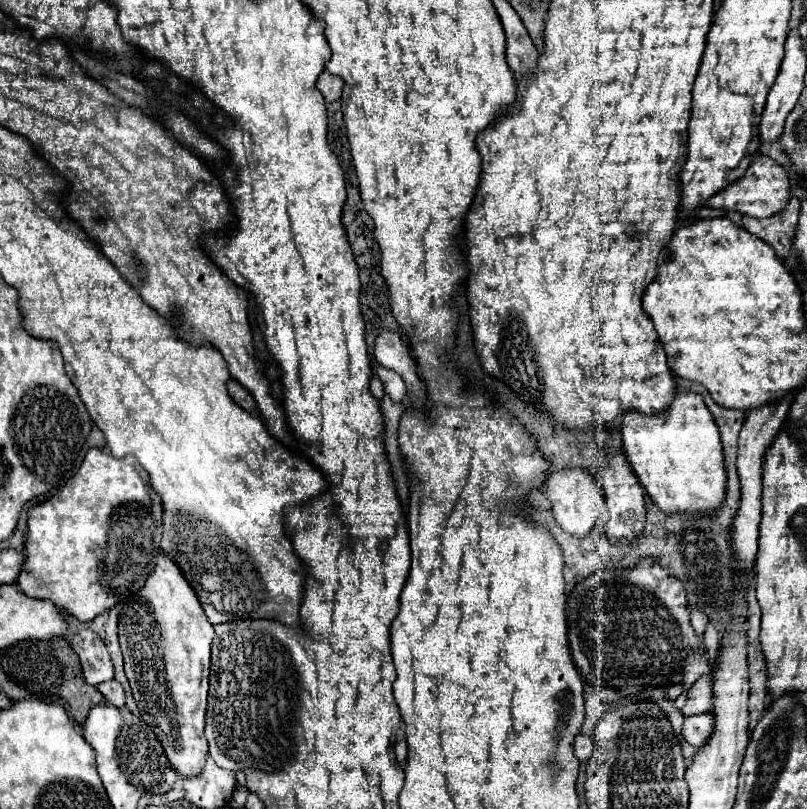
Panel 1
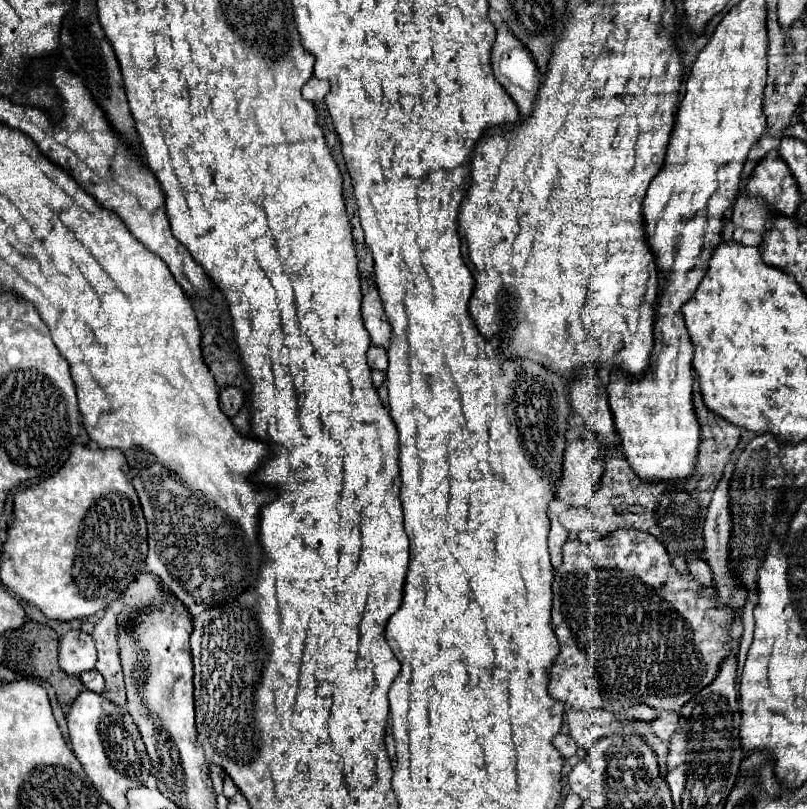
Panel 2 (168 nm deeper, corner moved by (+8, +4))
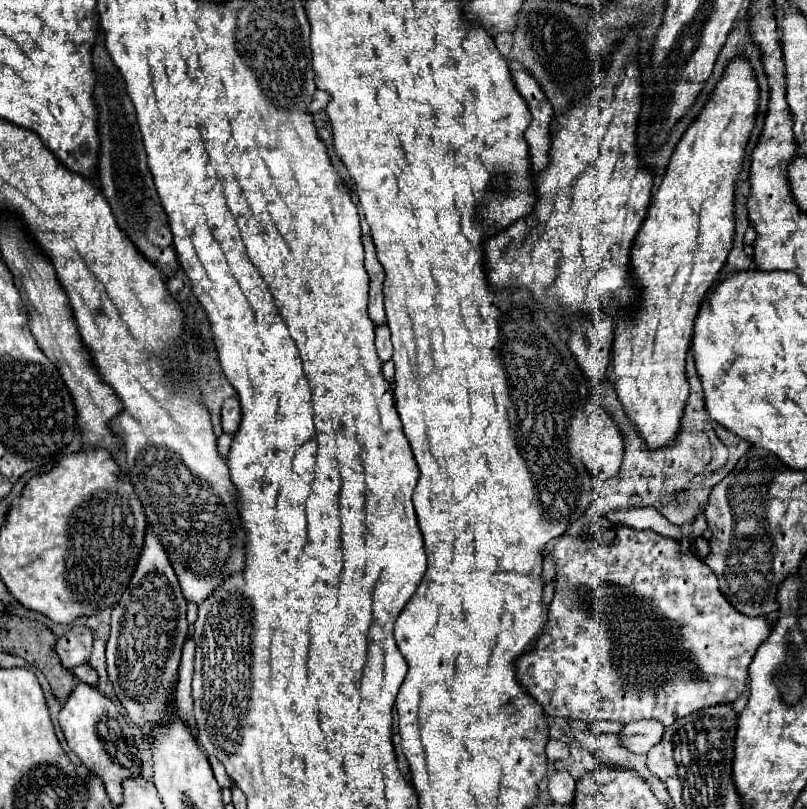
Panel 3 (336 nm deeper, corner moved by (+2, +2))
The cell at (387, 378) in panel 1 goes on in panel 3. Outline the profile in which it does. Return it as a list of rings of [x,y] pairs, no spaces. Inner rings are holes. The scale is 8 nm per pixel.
[[[386,324],[376,326],[376,350],[382,362],[388,362],[392,358],[392,342],[390,342],[390,330]]]

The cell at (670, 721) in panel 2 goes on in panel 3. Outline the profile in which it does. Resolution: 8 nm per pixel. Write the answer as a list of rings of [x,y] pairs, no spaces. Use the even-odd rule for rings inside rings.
[[[640,720],[626,724],[618,736],[624,748],[628,748],[632,754],[646,754],[648,748],[660,742],[660,736],[664,732],[664,726],[654,720]]]

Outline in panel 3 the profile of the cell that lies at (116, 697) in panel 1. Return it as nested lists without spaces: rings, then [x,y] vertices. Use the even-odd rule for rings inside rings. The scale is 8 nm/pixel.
[[[80,664],[78,668],[72,670],[72,674],[80,680],[80,682],[88,682],[90,686],[94,686],[98,682],[98,674],[90,664]]]

